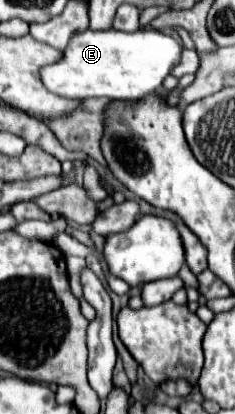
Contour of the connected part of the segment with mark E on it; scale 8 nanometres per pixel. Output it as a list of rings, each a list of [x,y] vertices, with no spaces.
[[[143,28],[137,32],[121,30],[85,30],[69,42],[63,58],[41,70],[41,80],[47,90],[65,98],[93,98],[105,96],[111,100],[141,100],[147,94],[159,92],[163,80],[181,62],[183,48],[179,42],[159,30]]]

